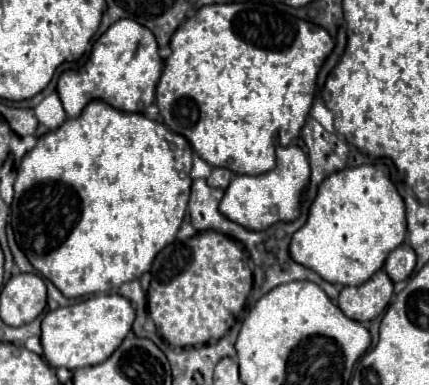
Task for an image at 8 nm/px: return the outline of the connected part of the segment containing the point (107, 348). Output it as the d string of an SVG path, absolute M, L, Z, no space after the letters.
M97 295L71 307L59 307L49 311L41 323L43 355L51 367L79 369L105 361L131 331L135 321L135 309L123 295Z

